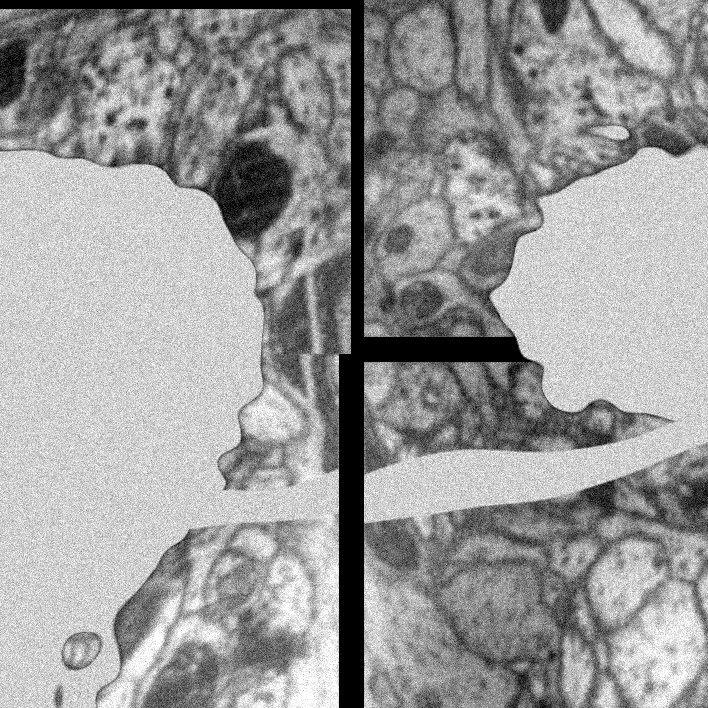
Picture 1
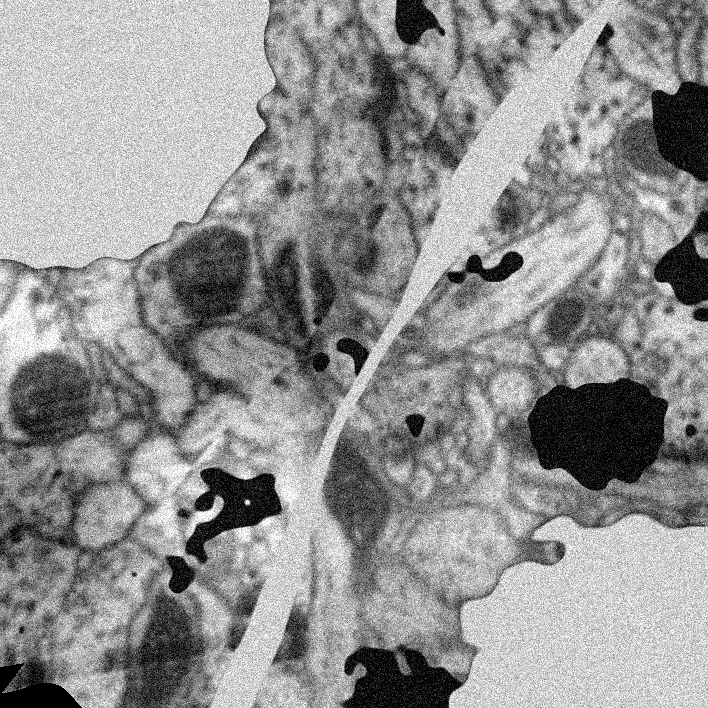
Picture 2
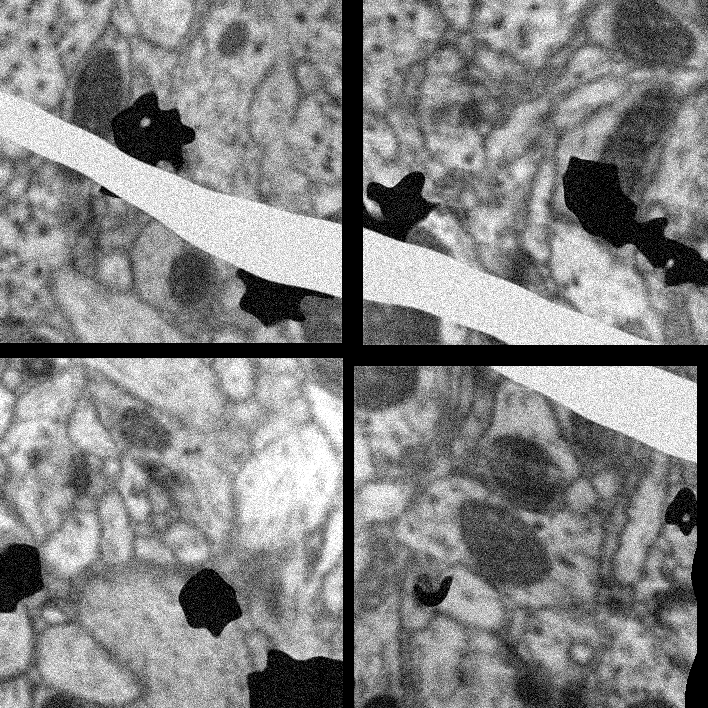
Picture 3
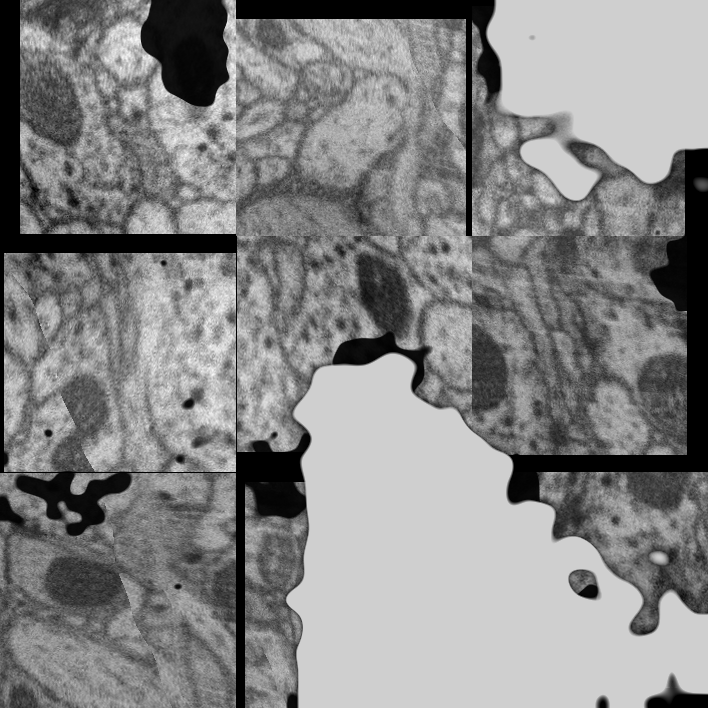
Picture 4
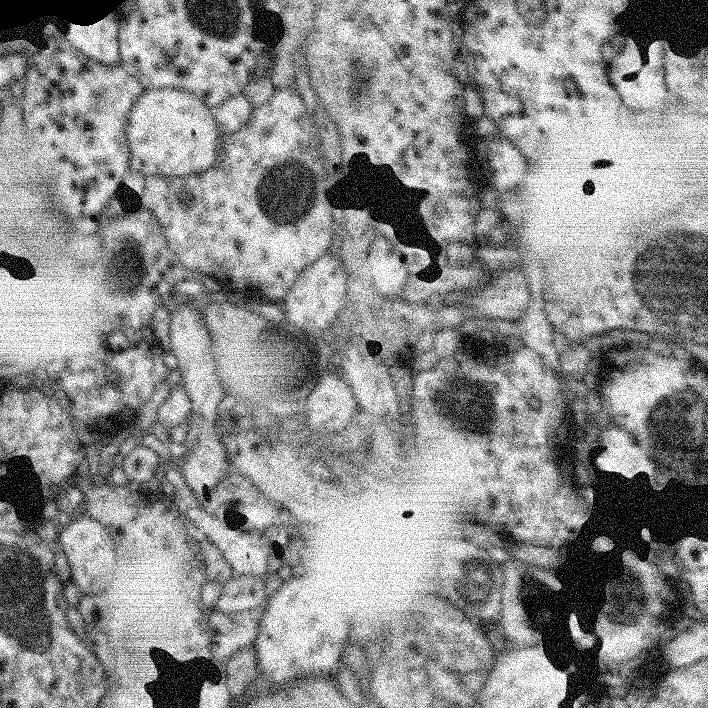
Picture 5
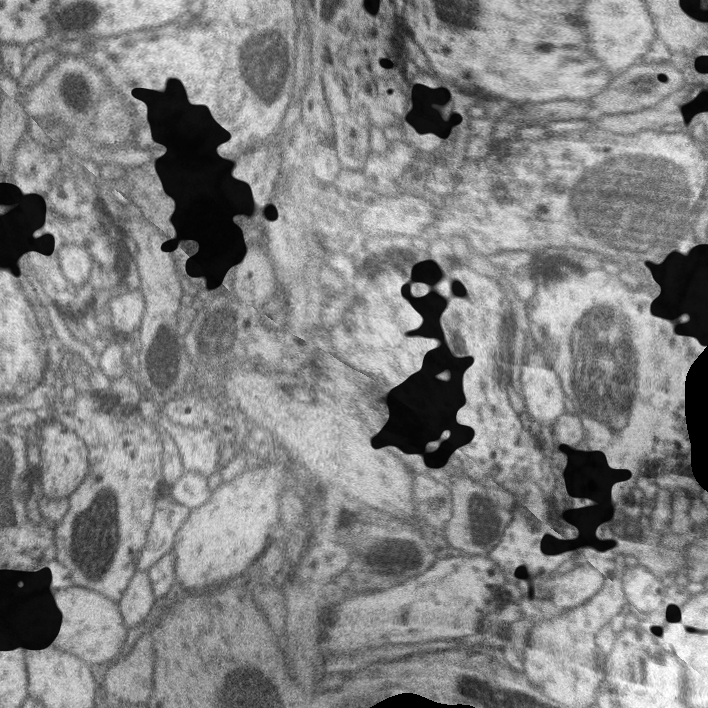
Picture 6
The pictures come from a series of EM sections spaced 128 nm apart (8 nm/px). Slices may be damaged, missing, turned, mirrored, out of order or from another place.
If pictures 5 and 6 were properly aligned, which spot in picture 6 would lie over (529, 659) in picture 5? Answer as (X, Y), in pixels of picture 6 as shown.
(458, 567)

